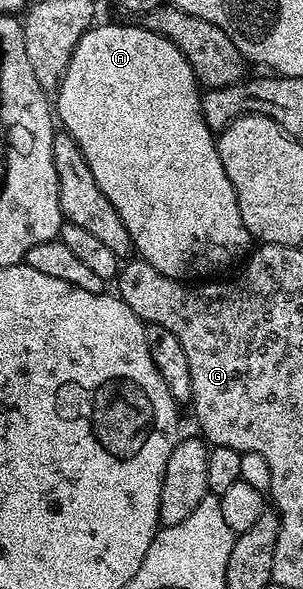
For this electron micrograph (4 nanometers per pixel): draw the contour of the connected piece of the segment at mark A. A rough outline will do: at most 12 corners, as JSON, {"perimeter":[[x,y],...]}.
{"perimeter":[[91,26],[56,93],[135,253],[206,278],[252,248],[167,36]]}

